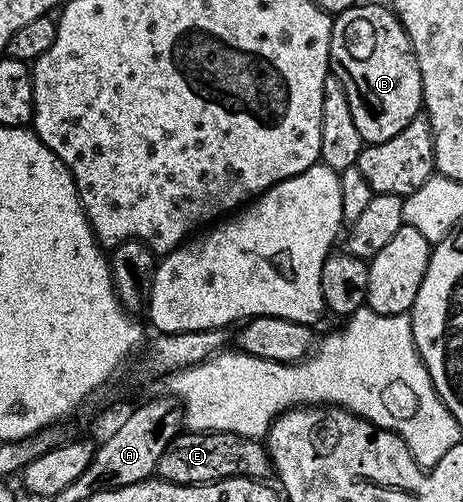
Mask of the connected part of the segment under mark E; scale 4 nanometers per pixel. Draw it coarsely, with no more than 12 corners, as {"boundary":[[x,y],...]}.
{"boundary":[[183,430],[160,454],[157,479],[265,481],[261,439]]}

